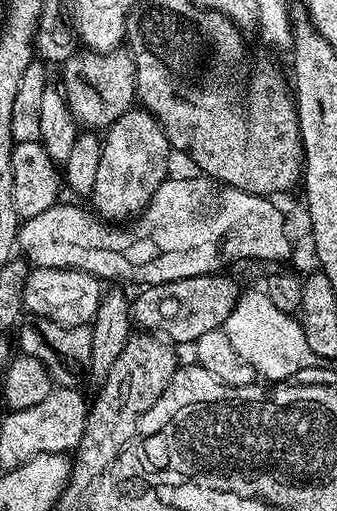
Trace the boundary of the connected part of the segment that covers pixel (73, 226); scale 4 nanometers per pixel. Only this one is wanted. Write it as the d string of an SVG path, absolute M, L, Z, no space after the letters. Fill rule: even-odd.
M196 174L197 176L185 176L182 180L173 180L167 178L159 186L159 190L149 200L149 204L132 222L126 223L124 226L114 226L112 223L106 222L97 215L96 212L88 207L80 208L77 204L64 204L58 202L51 206L51 210L43 210L43 214L35 214L35 218L24 221L17 230L16 247L19 249L20 255L33 268L74 268L80 272L86 272L92 276L100 278L102 281L108 282L125 282L121 280L130 280L136 286L148 286L151 284L162 284L163 282L171 282L179 278L191 278L192 276L206 275L205 256L209 260L213 260L217 256L217 252L221 256L234 256L237 260L285 260L293 252L293 244L289 241L289 228L285 225L285 216L279 209L273 205L274 201L268 196L256 196L250 192L244 192L238 188L230 188L227 184L209 179L204 174Z

